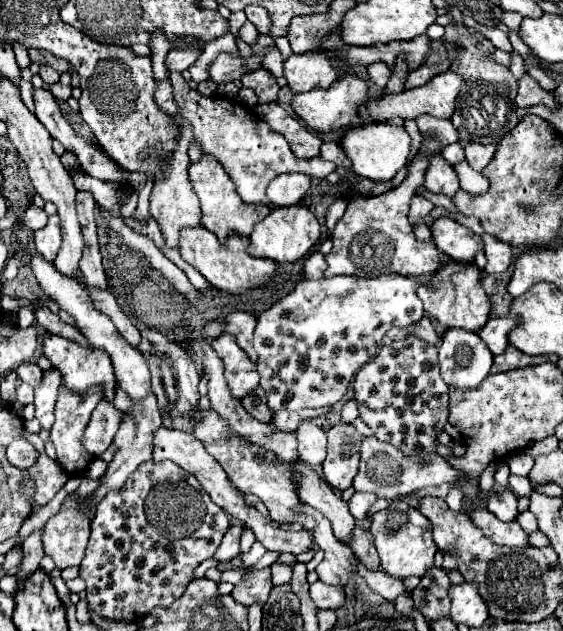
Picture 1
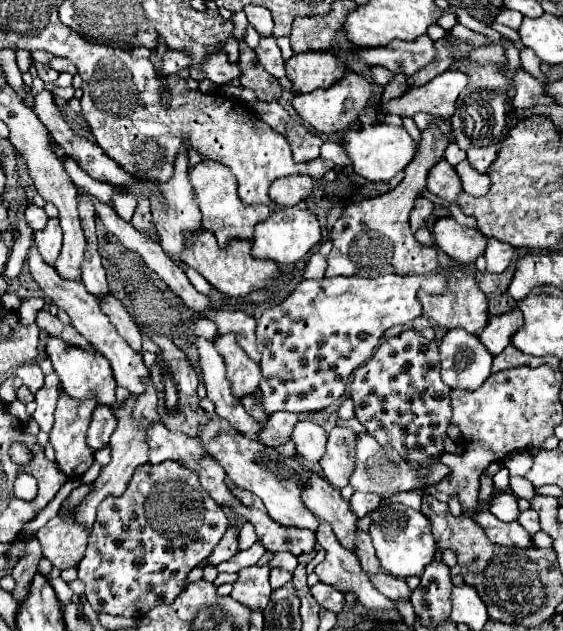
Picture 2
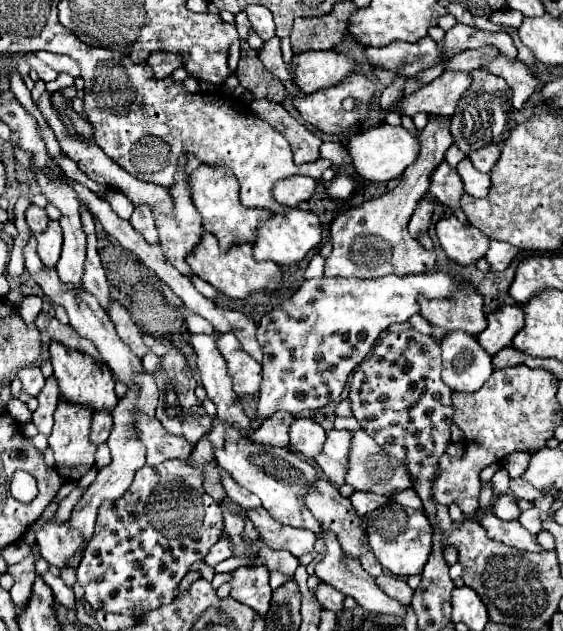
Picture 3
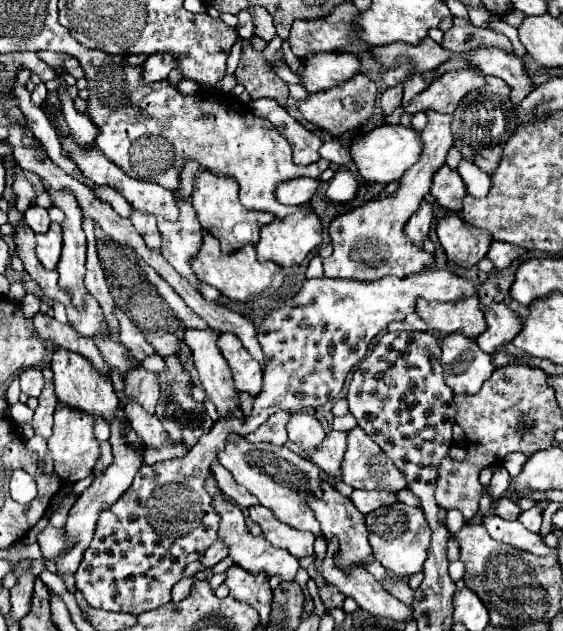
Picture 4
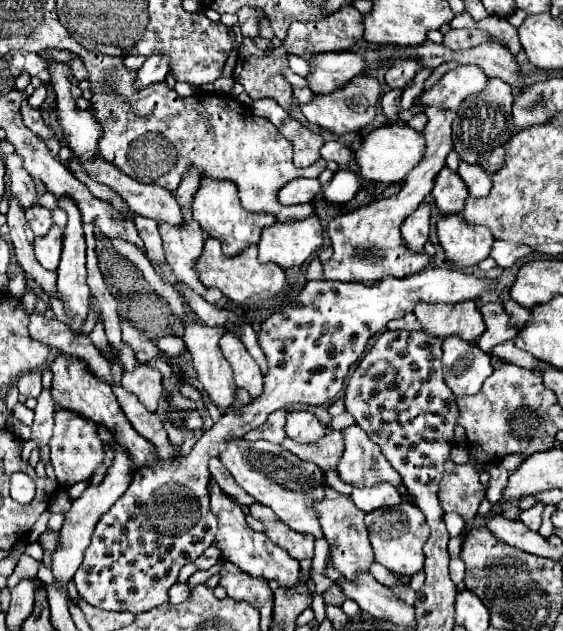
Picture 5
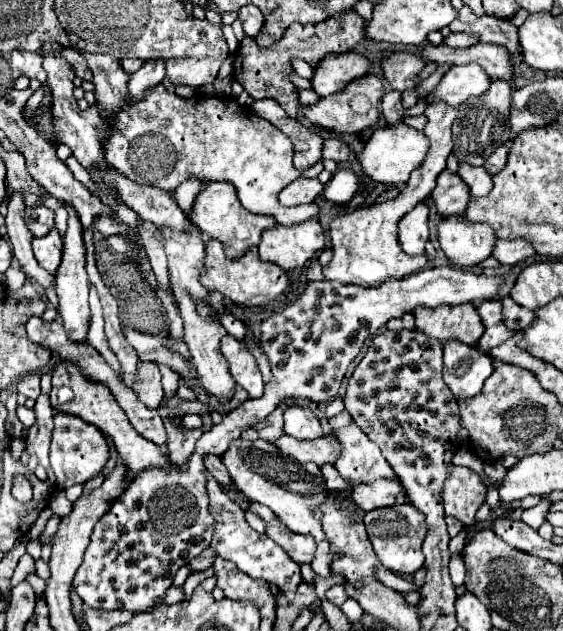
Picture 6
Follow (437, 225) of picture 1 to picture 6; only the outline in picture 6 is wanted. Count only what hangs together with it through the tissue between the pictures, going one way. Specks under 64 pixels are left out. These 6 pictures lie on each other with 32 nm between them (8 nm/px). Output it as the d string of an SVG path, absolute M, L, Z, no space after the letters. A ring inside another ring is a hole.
M450 216L438 224L438 242L448 260L458 268L484 262L496 244L490 224L468 222L464 216Z

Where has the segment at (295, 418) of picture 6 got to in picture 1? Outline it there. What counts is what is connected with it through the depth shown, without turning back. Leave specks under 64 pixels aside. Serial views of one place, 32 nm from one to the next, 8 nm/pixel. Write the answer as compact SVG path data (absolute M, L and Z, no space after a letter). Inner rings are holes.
M302 420L294 434L298 442L300 460L310 466L320 466L326 456L326 432L316 424Z

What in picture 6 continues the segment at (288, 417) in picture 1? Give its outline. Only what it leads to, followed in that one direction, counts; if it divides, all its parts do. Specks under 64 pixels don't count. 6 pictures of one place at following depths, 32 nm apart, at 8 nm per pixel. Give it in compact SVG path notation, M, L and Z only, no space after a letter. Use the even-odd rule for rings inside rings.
M282 408L275 409L266 417L264 422L258 422L256 426L244 430L242 438L274 442L280 438L280 434L284 434L284 430L282 430Z

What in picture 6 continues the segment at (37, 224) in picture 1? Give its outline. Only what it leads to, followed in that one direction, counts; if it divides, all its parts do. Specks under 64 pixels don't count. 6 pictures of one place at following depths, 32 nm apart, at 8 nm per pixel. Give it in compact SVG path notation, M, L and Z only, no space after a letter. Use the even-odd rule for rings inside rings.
M42 204L34 206L34 208L26 208L26 226L32 232L34 238L44 236L46 232L50 232L56 224L54 224L54 212Z

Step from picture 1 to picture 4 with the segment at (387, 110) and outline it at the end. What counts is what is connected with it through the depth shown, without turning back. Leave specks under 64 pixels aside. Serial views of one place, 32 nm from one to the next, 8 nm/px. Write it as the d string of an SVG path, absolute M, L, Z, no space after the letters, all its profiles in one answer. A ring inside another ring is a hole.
M460 68L446 72L438 80L434 80L426 90L422 90L414 100L406 106L410 114L438 110L438 112L454 112L458 102L472 90L484 86L484 74L474 68Z

